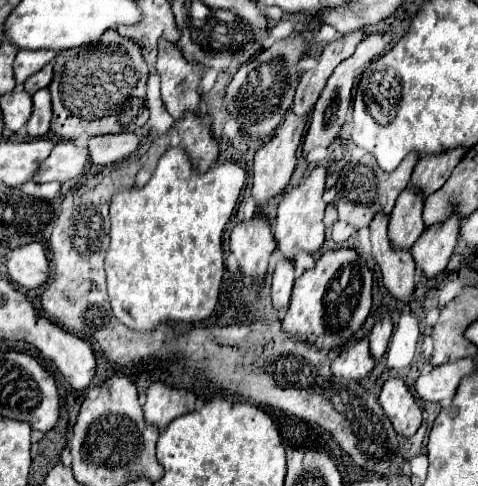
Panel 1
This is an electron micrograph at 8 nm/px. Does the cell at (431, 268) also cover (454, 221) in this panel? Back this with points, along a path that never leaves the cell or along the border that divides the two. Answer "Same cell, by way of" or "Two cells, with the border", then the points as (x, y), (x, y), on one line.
Same cell, by way of (442, 256)

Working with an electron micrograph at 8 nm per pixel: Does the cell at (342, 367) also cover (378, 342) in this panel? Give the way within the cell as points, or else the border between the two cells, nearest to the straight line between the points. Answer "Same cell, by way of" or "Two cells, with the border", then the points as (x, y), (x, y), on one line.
Two cells, with the border (369, 337), (370, 351), (372, 352), (372, 355), (374, 356), (374, 359), (377, 362)

